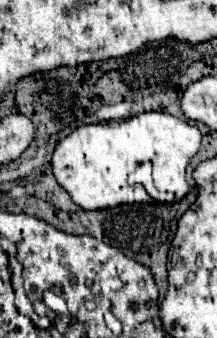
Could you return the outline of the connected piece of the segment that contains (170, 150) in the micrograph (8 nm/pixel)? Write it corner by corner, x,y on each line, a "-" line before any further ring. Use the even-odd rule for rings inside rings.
143,112
123,120
121,124
87,124
75,128
69,136
57,142
51,166
55,180
83,210
153,202
142,186
131,186
127,182
129,172
143,162
153,162
153,180
157,190
163,194
169,192
175,200
181,200
191,190
185,180
185,168
193,158
193,152
197,152
197,146
201,146
201,132
197,126
165,112

